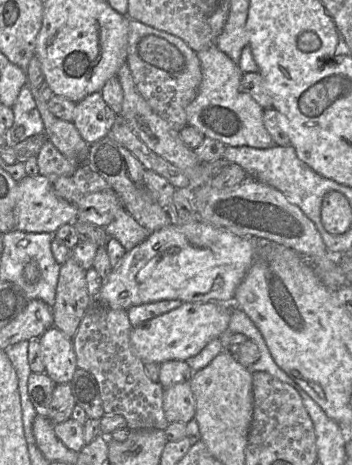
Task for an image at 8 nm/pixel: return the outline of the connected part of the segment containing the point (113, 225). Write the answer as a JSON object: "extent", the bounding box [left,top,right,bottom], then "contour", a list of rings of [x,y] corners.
{"extent":[104,208,150,251],"contour":[[[124,208],[117,211],[114,219],[104,229],[110,238],[119,241],[126,251],[145,241],[150,234]]]}

